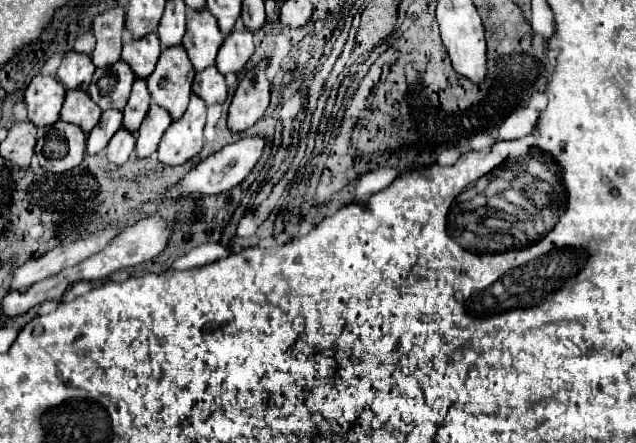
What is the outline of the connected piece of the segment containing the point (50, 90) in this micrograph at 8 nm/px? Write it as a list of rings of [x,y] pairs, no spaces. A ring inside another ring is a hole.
[[[35,76],[25,90],[25,104],[29,120],[37,128],[49,128],[59,120],[59,110],[63,106],[65,86],[53,76]]]

